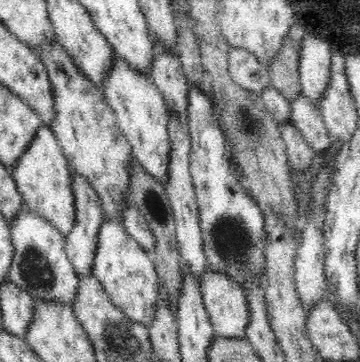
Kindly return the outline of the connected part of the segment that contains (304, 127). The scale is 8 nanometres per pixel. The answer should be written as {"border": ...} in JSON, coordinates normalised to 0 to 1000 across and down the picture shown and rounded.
{"border":[[[839,257],[828,271],[806,276],[806,301],[811,301],[811,343],[842,370],[853,395],[872,412],[883,428],[889,420],[906,420],[914,428],[925,387],[911,370],[900,329],[889,301]]]}

